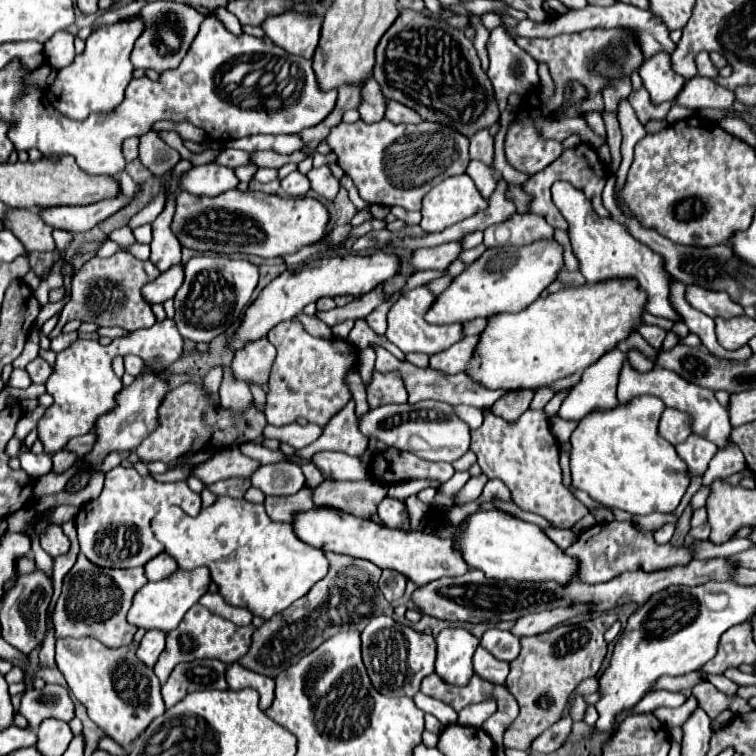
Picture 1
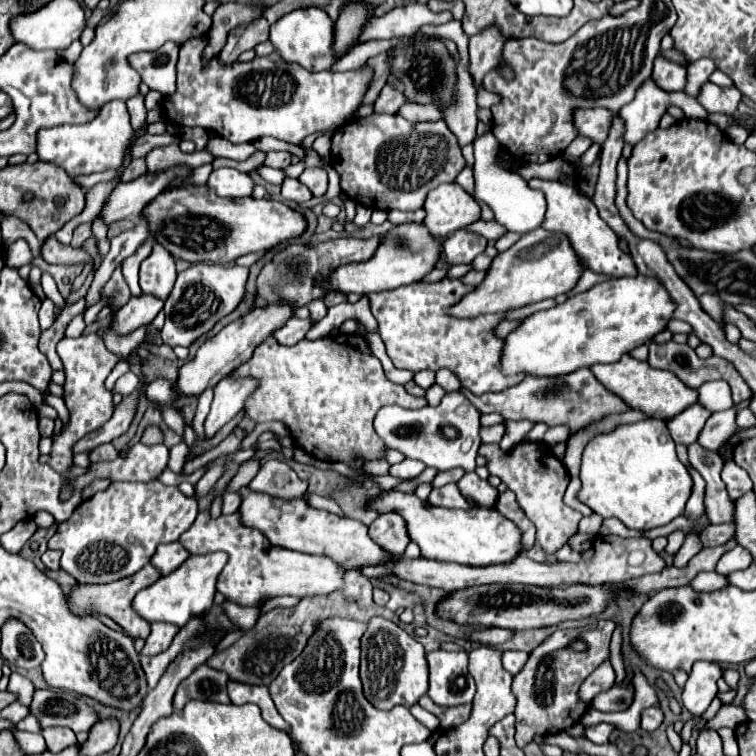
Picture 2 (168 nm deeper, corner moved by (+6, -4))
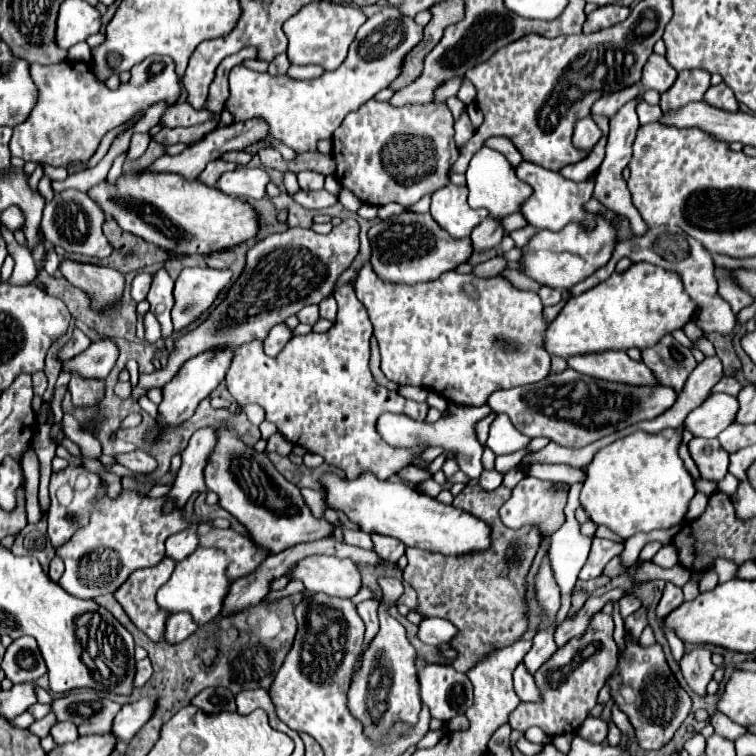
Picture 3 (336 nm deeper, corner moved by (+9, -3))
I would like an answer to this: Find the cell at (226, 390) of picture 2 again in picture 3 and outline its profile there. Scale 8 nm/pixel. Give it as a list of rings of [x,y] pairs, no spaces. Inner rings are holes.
[[[204,426],[196,430],[188,442],[188,448],[182,452],[182,466],[176,474],[176,480],[170,490],[170,498],[176,500],[176,506],[184,506],[194,492],[204,492],[204,466],[218,442],[218,428]]]

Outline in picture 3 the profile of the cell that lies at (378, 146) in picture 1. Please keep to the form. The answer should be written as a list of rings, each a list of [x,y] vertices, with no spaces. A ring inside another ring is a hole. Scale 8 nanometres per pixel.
[[[370,100],[360,110],[350,112],[332,136],[332,158],[336,160],[336,178],[342,188],[348,188],[360,202],[384,206],[398,202],[410,206],[424,194],[448,184],[448,174],[454,160],[460,156],[454,144],[454,118],[446,104],[412,104],[394,108],[388,102]]]

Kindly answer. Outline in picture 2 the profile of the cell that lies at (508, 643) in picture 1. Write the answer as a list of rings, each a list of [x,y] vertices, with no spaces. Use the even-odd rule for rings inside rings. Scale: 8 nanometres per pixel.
[[[503,651],[503,665],[505,669],[511,673],[511,675],[517,675],[523,665],[527,663],[529,659],[529,653],[523,653],[523,651]]]

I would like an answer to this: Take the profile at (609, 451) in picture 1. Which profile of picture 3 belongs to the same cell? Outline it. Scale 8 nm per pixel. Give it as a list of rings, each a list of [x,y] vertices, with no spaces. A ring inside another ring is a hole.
[[[666,428],[658,434],[648,434],[644,430],[636,430],[624,438],[614,440],[612,444],[600,448],[592,462],[586,468],[586,480],[580,492],[580,504],[590,514],[590,518],[596,524],[608,526],[612,532],[616,532],[620,538],[630,538],[636,532],[652,532],[658,528],[670,528],[684,520],[684,514],[688,510],[688,504],[692,496],[696,494],[694,480],[686,472],[680,456],[678,446],[682,440],[682,430],[678,428]]]

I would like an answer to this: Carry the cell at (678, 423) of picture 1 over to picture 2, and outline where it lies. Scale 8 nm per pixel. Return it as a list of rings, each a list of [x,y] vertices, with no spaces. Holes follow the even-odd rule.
[[[695,403],[695,405],[687,407],[683,413],[679,413],[677,417],[667,421],[673,441],[683,443],[683,445],[695,443],[709,417],[711,417],[711,411],[707,407],[703,407],[701,403]]]

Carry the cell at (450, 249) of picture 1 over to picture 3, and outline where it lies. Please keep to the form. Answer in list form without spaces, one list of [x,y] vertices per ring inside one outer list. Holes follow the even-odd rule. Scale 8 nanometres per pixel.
[[[484,218],[470,234],[472,240],[472,250],[474,252],[484,252],[488,248],[496,248],[504,236],[504,230],[500,228],[498,218]]]

